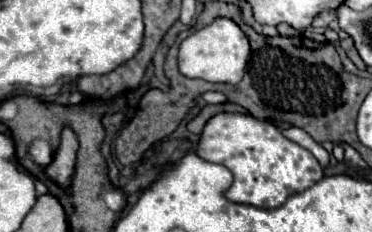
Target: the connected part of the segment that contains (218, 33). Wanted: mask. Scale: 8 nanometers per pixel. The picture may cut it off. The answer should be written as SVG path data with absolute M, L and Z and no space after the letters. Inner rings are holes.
M219 17L211 25L189 35L181 43L179 71L185 77L203 79L203 81L211 81L211 83L239 83L245 73L249 53L251 53L251 49L249 49L249 39L245 37L245 33L231 19Z

